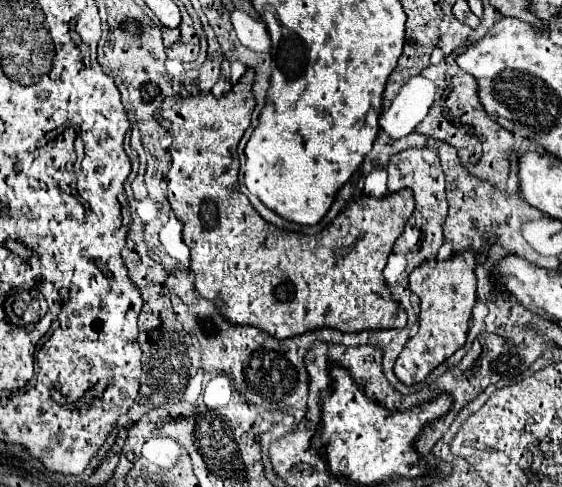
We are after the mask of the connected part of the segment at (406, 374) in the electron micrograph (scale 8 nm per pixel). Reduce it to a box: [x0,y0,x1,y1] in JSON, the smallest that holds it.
[394,251,476,385]

